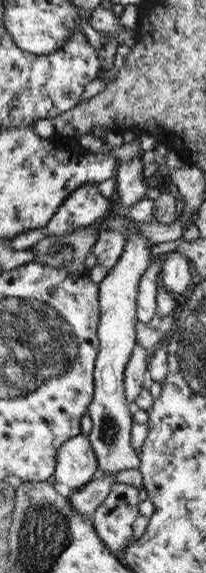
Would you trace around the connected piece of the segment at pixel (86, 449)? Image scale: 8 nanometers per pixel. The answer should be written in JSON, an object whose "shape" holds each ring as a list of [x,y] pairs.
{"shape":[[[78,435],[62,445],[58,451],[58,466],[55,474],[57,482],[66,484],[76,492],[92,482],[98,474],[100,474],[100,461],[89,436]]]}

